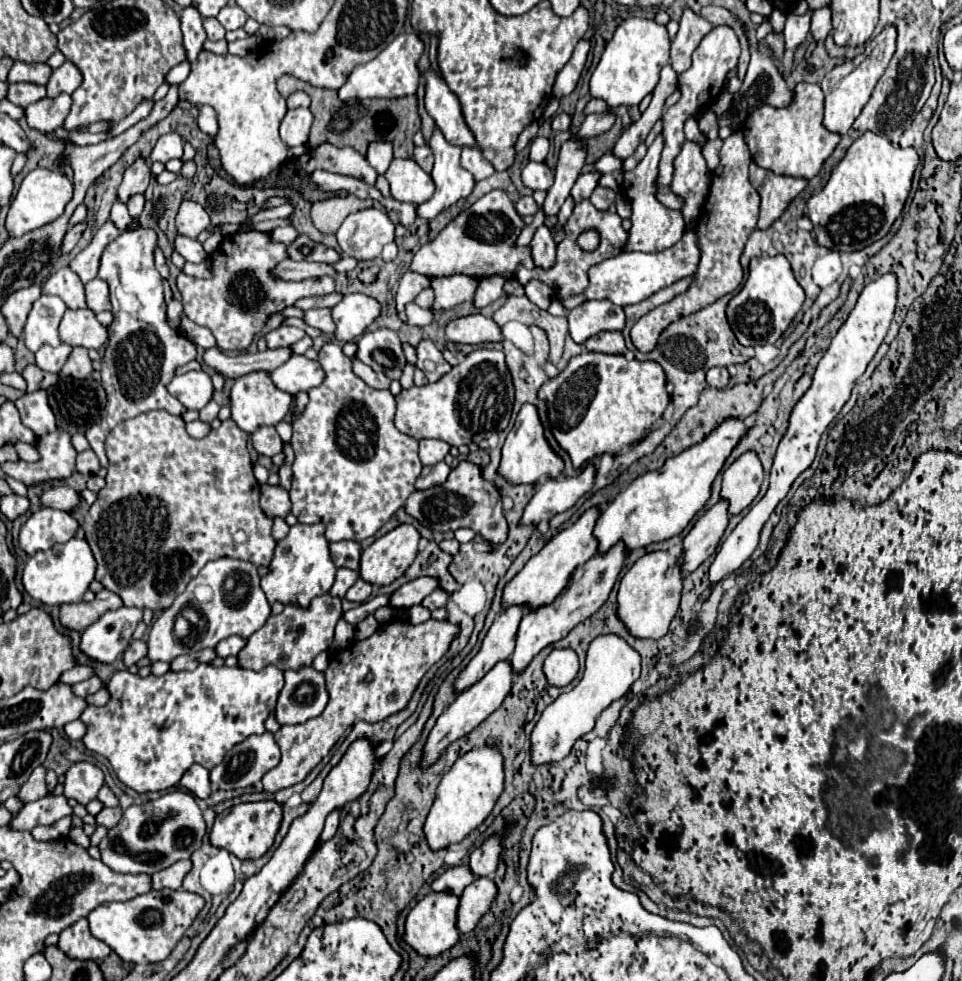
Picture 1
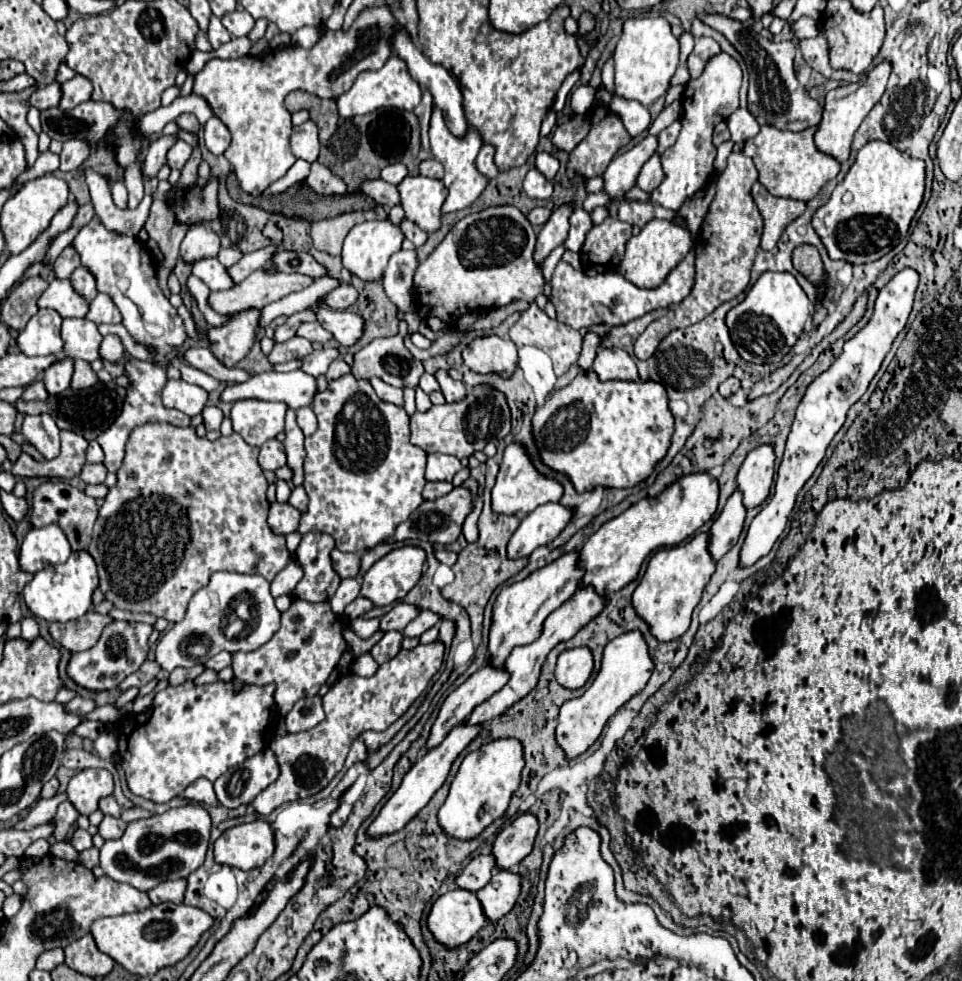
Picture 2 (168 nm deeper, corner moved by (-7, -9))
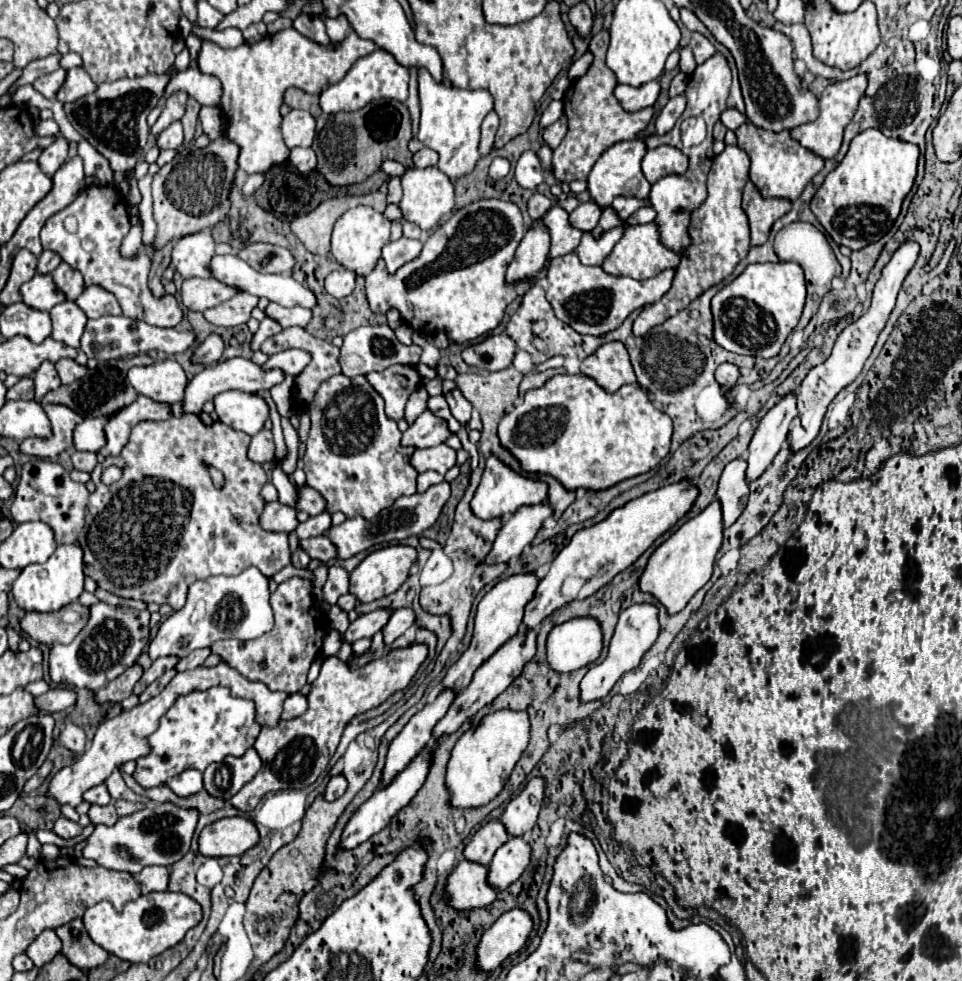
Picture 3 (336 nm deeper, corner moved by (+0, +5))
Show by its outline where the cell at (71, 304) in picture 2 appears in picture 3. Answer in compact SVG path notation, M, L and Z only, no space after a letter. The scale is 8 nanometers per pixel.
M36 274L32 280L24 282L20 286L20 294L22 294L22 302L28 304L34 310L52 310L56 304L64 302L64 294L56 292L56 286L52 282L52 276L42 276Z

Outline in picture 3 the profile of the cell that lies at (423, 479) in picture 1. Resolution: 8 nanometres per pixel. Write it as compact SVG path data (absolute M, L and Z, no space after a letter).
M422 472L420 476L418 476L418 492L426 492L430 486L434 486L434 484L438 484L438 482L442 482L444 478L442 478L442 474L438 474L438 472Z

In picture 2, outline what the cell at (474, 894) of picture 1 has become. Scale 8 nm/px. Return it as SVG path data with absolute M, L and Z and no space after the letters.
M497 870L489 884L477 892L477 898L483 906L483 914L489 922L501 920L517 902L519 896L519 876L507 870Z

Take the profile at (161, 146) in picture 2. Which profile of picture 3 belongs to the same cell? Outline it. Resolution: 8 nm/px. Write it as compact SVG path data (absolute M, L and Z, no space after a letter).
M174 92L172 96L168 96L164 100L164 110L158 118L158 122L150 128L154 134L160 134L166 126L170 126L174 120L180 120L184 116L184 108L186 108L186 100L188 94L186 92Z

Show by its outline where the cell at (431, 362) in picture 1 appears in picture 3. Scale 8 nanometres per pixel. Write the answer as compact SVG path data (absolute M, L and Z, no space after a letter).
M456 388L454 392L446 394L446 402L448 402L448 406L450 406L452 416L454 416L464 428L468 428L470 414L472 414L472 406L470 406L470 402L462 396L462 392Z

